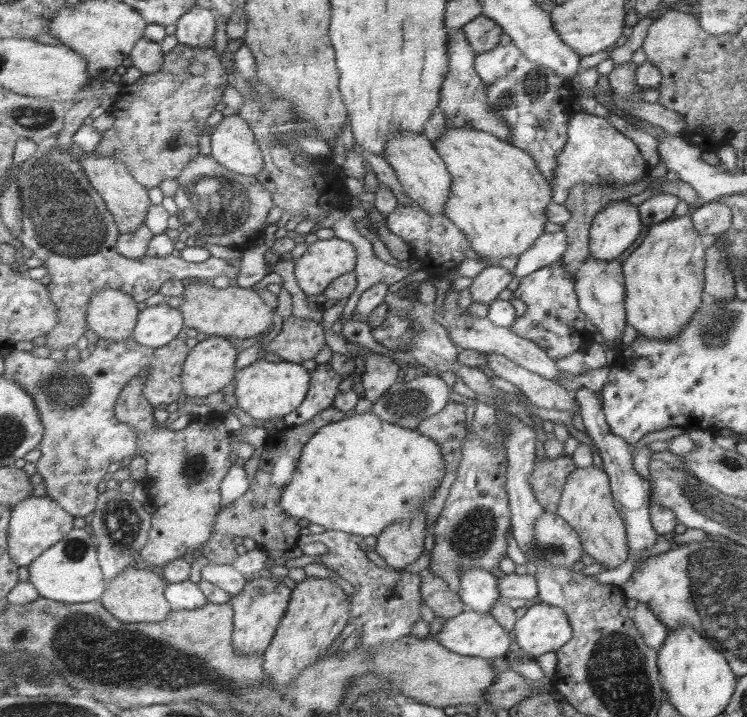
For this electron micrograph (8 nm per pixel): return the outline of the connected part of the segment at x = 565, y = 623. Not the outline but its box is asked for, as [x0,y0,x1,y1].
[515,603,572,658]

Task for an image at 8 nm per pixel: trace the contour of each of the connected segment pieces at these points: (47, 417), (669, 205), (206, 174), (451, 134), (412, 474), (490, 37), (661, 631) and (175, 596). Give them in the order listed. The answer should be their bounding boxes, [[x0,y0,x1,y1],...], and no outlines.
[[4,337,191,517],[635,193,679,242],[173,154,275,249],[434,122,552,266],[281,411,447,537],[462,15,504,55],[630,602,668,652],[166,579,208,611]]

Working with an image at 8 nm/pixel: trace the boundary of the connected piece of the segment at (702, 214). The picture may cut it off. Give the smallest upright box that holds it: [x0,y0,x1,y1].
[689,200,731,235]

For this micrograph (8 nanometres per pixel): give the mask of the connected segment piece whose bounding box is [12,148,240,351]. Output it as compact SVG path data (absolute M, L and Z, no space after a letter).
M56 150L55 152L47 153L40 158L34 156L34 159L29 163L24 165L20 170L12 174L12 179L17 181L19 184L22 194L22 199L24 202L23 212L24 212L24 223L22 231L18 234L18 239L22 242L24 246L33 250L34 254L43 262L43 266L47 268L51 281L48 285L48 289L51 291L53 302L60 308L58 313L60 314L60 321L57 323L57 326L49 333L46 337L45 346L49 350L62 350L65 351L71 346L75 346L79 342L81 336L85 336L85 332L88 329L88 308L92 301L92 296L101 289L111 288L115 290L123 290L127 294L131 294L137 302L145 302L147 298L151 298L153 294L160 292L160 288L164 285L164 282L171 281L173 279L185 280L185 278L198 278L201 281L211 281L213 278L218 276L225 276L227 278L237 278L240 275L240 265L237 262L234 262L233 265L227 263L227 259L215 258L210 256L205 262L187 262L183 257L177 256L166 256L166 257L156 257L145 255L143 258L132 259L127 258L125 255L122 255L117 248L118 238L120 237L120 228L116 223L116 219L112 216L112 212L108 210L108 205L105 202L105 199L97 192L97 189L92 185L92 182L88 179L88 175L84 174L84 169L82 163L79 161L77 155L70 153L68 150Z

